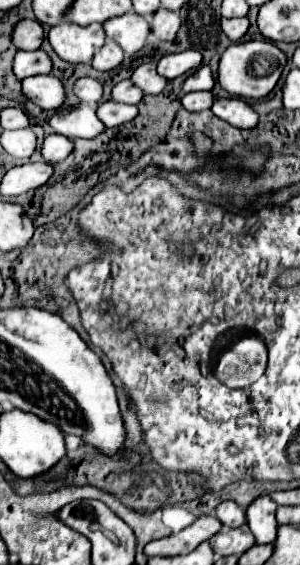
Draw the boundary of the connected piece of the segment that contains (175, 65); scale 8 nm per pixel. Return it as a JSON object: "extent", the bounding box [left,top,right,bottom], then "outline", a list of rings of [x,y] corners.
{"extent":[158,51,202,79],"outline":[[[198,51],[170,53],[158,61],[158,75],[166,77],[166,79],[174,79],[178,75],[184,75],[184,73],[196,69],[200,63],[202,63],[202,55],[198,55]]]}

